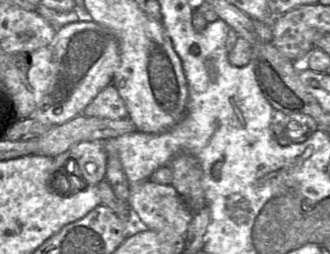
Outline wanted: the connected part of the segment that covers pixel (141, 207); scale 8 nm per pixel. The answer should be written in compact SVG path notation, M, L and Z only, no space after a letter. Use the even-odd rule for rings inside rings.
M149 179L130 187L127 204L137 215L143 227L165 235L184 236L193 216L193 212L172 185L158 184Z

